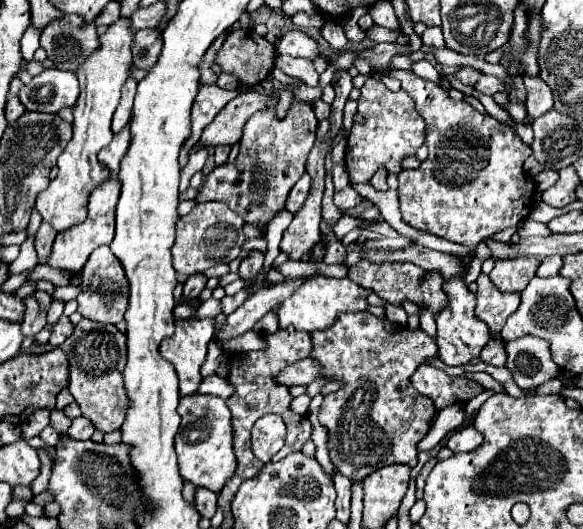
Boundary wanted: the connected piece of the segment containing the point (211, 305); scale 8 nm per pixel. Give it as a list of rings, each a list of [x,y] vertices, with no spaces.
[[[210,297],[208,300],[202,302],[202,305],[198,308],[195,313],[195,317],[204,318],[204,317],[216,317],[221,313],[221,303],[219,300]]]

